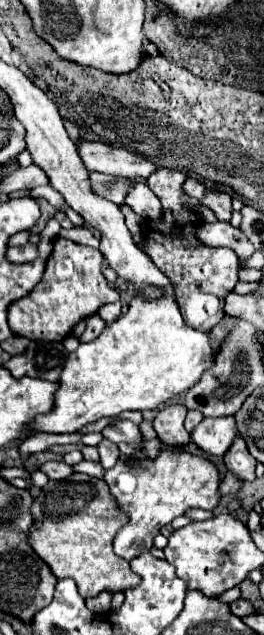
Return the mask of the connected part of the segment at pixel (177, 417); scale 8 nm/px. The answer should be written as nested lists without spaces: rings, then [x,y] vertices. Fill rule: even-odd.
[[[170,404],[162,408],[154,420],[154,430],[158,432],[158,438],[166,446],[186,446],[190,442],[190,434],[184,428],[186,418],[186,406],[184,404]]]

